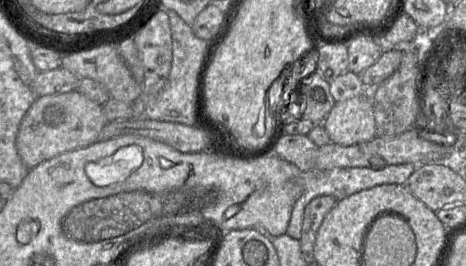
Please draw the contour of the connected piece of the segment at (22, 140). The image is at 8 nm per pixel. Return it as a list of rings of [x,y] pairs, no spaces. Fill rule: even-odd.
[[[77,90],[38,97],[21,120],[16,149],[23,164],[32,169],[63,152],[98,141],[98,136],[107,122],[102,105]]]

